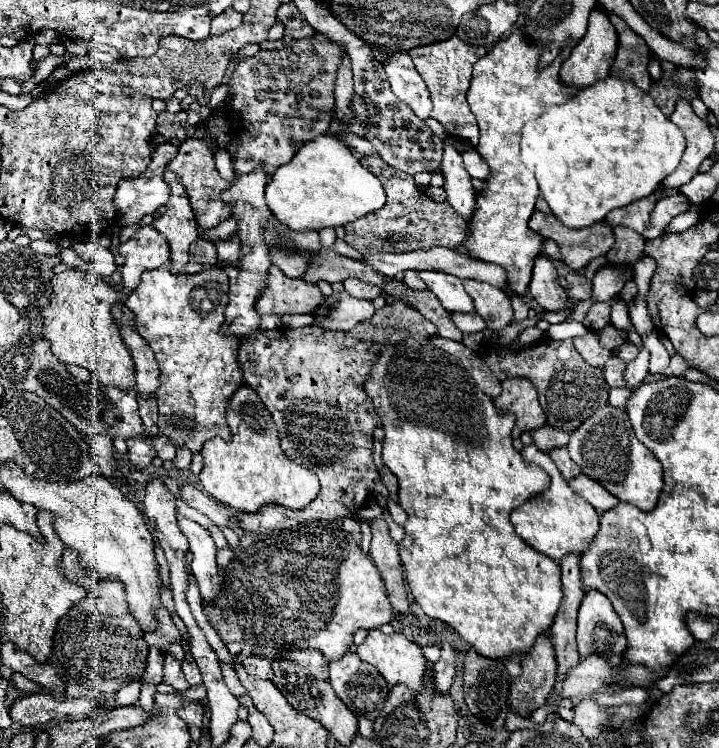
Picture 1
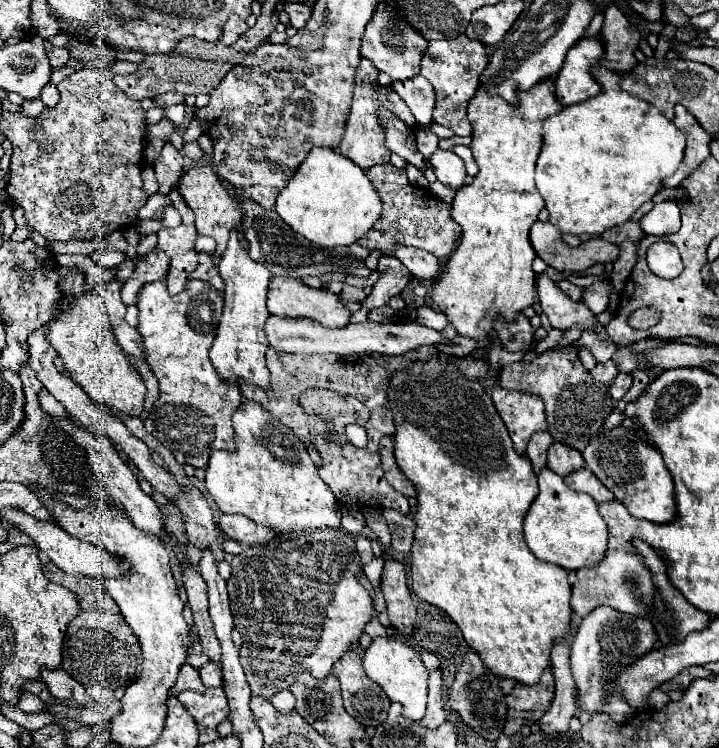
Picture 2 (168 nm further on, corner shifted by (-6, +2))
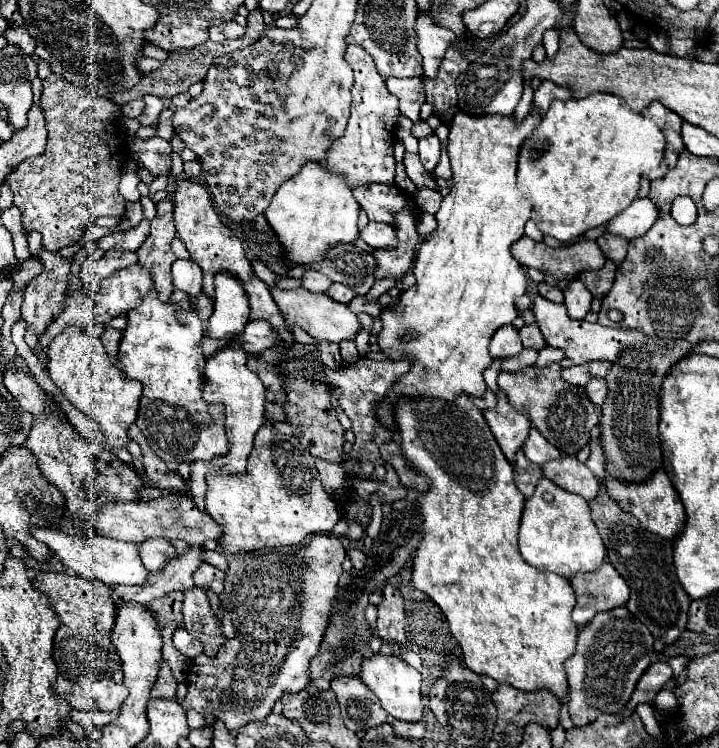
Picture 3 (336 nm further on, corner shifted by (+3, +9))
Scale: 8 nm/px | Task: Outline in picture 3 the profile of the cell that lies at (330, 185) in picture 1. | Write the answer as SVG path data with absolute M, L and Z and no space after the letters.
M309 162L299 174L279 186L265 212L265 218L277 240L283 244L285 264L309 266L313 262L325 260L325 252L331 246L353 242L359 236L357 214L359 204L353 200L347 182L339 174L327 172L321 164Z

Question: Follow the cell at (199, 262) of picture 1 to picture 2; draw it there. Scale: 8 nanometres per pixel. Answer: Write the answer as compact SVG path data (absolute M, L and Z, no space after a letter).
M200 253L198 255L198 267L196 271L192 271L190 275L192 279L202 279L212 283L218 291L224 291L224 279L218 273L218 267L212 263L212 255L210 253Z

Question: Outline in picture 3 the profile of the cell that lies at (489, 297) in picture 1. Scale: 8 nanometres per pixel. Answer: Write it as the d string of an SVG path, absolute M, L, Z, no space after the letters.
M503 326L491 338L491 356L493 358L511 358L523 350L519 332L513 326Z

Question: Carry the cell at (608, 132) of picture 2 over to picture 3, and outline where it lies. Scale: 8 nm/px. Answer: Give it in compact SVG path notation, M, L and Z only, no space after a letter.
M593 92L583 100L555 100L541 124L523 140L517 160L517 188L531 204L531 220L545 236L569 242L591 228L607 224L623 212L639 192L641 172L661 164L665 152L665 136L655 122L627 108L617 96Z

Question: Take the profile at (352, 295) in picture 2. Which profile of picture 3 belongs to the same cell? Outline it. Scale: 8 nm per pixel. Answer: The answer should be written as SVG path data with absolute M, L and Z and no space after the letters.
M331 284L327 290L327 296L331 296L335 302L349 304L355 298L355 292L351 292L351 288L347 288L345 284Z

